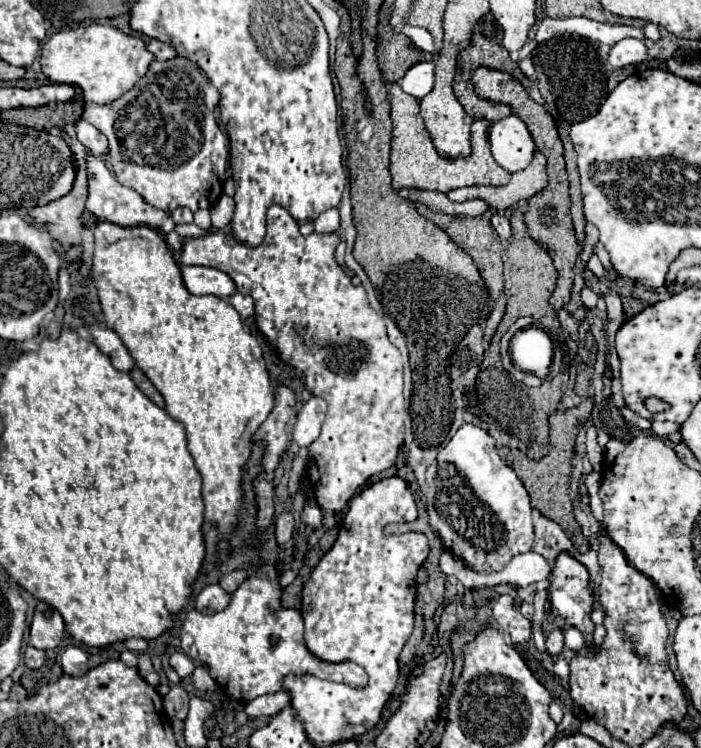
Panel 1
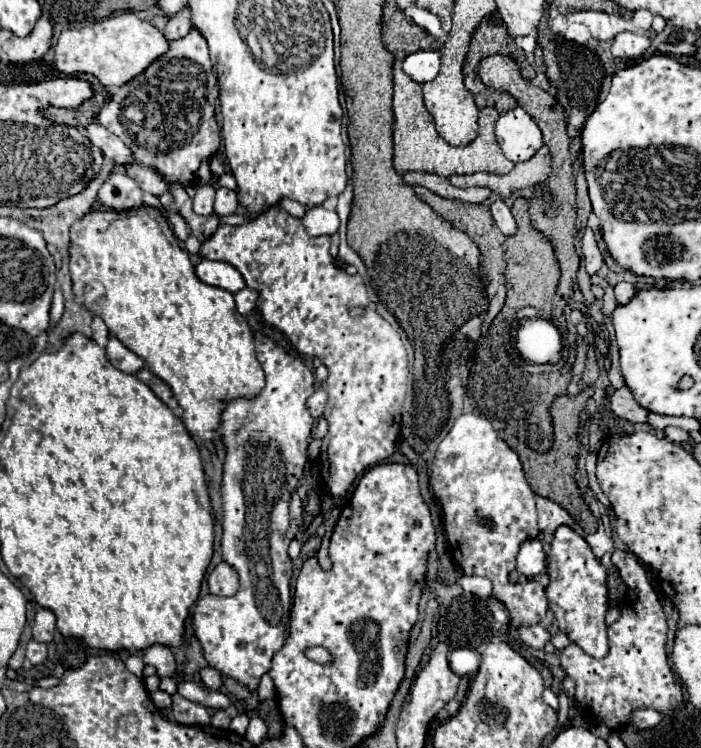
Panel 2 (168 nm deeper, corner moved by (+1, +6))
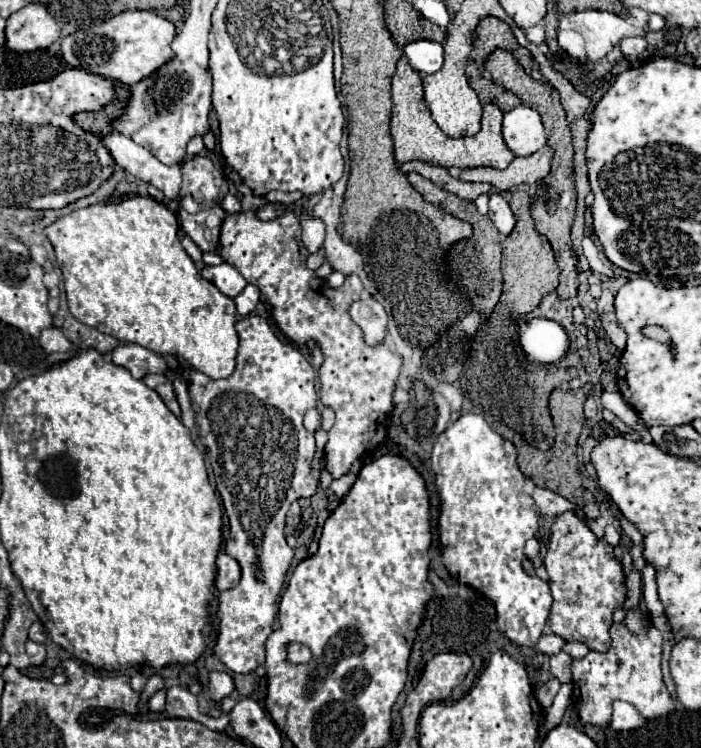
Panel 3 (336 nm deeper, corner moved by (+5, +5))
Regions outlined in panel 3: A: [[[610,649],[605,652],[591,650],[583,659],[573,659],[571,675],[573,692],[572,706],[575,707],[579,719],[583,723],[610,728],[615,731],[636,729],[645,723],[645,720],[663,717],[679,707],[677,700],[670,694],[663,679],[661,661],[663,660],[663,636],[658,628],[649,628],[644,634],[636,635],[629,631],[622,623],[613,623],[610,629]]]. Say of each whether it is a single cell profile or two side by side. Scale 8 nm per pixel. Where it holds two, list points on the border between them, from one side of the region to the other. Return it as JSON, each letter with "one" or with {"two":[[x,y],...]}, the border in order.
{"A":{"two":[[645,719],[628,702],[618,699],[612,705],[609,725]]}}

